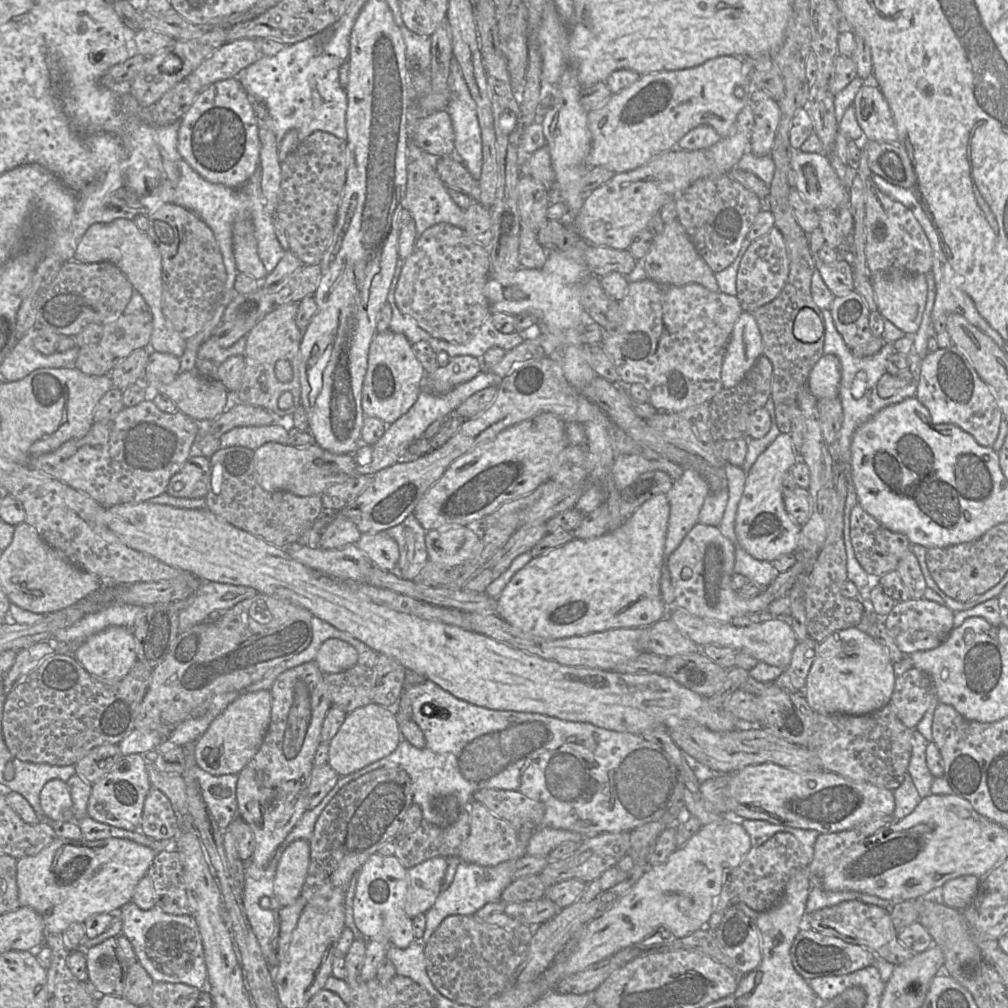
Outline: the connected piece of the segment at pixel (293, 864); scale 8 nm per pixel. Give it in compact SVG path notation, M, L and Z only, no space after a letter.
M304 839L291 842L281 853L275 868L274 894L282 906L293 905L301 895L310 863L309 843Z

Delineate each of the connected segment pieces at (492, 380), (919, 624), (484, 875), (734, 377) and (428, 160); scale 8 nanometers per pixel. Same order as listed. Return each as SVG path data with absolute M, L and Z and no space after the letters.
M481 371L473 379L464 382L450 392L444 395L436 395L427 390L422 389L419 393L415 404L402 415L394 423L387 425L384 435L374 445L370 446L372 450L372 459L366 465L356 463L357 475L374 475L378 471L392 466L397 462L403 462L402 457L409 447L422 437L426 429L435 421L442 420L450 416L467 398L474 393L489 388L498 386L500 377L490 371Z
M925 598L896 602L883 619L888 633L904 655L937 648L954 628L954 612L947 606Z
M514 860L495 866L481 866L475 863L460 861L454 877L447 888L438 895L434 905L425 913L426 926L422 943L425 943L441 922L450 915L474 916L484 905L500 901L503 890L514 880Z
M742 312L736 321L724 355L721 381L724 388L739 384L763 355L762 337L752 313Z
M408 138L406 150L407 156L407 183L401 200L401 206L410 215L414 223L417 237L429 227L446 223L463 229L465 218L464 210L461 209L448 193L448 188L441 182L437 173L432 167L434 158L423 152L412 139Z

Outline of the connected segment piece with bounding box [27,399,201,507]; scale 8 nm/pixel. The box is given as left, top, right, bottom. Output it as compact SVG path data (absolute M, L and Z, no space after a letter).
M150 399L124 407L116 416L94 423L89 432L51 453L32 457L28 466L86 493L104 507L148 502L166 493L170 479L192 455L201 424L181 413L166 413Z

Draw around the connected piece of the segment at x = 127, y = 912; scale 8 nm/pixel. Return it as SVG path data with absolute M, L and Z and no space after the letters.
M133 902L121 908L120 917L122 934L129 940L138 961L155 983L186 984L207 990L203 943L194 917L167 914L157 906L144 911Z

